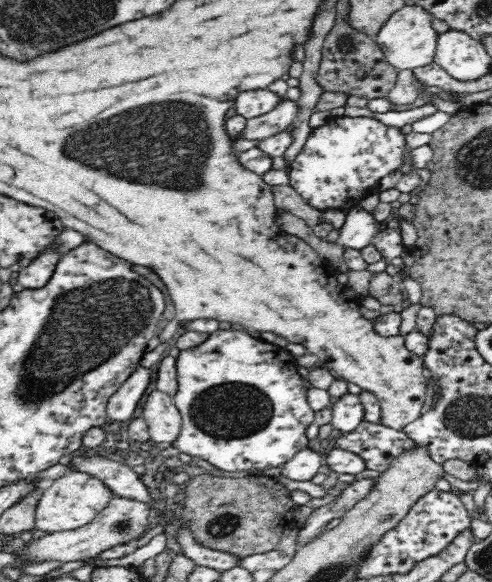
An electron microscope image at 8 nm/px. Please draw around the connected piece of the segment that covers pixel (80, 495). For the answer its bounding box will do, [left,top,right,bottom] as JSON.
[35,471,114,533]

